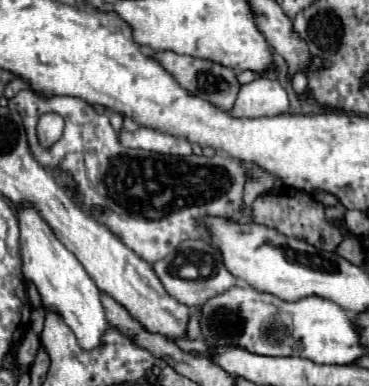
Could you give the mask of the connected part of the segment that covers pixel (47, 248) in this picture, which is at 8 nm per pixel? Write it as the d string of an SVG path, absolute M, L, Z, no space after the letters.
M19 208L19 228L21 228L21 260L23 276L35 284L41 304L47 310L57 312L63 322L73 330L77 342L83 350L95 350L103 346L103 332L107 332L109 322L99 300L99 290L95 282L87 276L81 262L55 238L49 224L33 208Z

